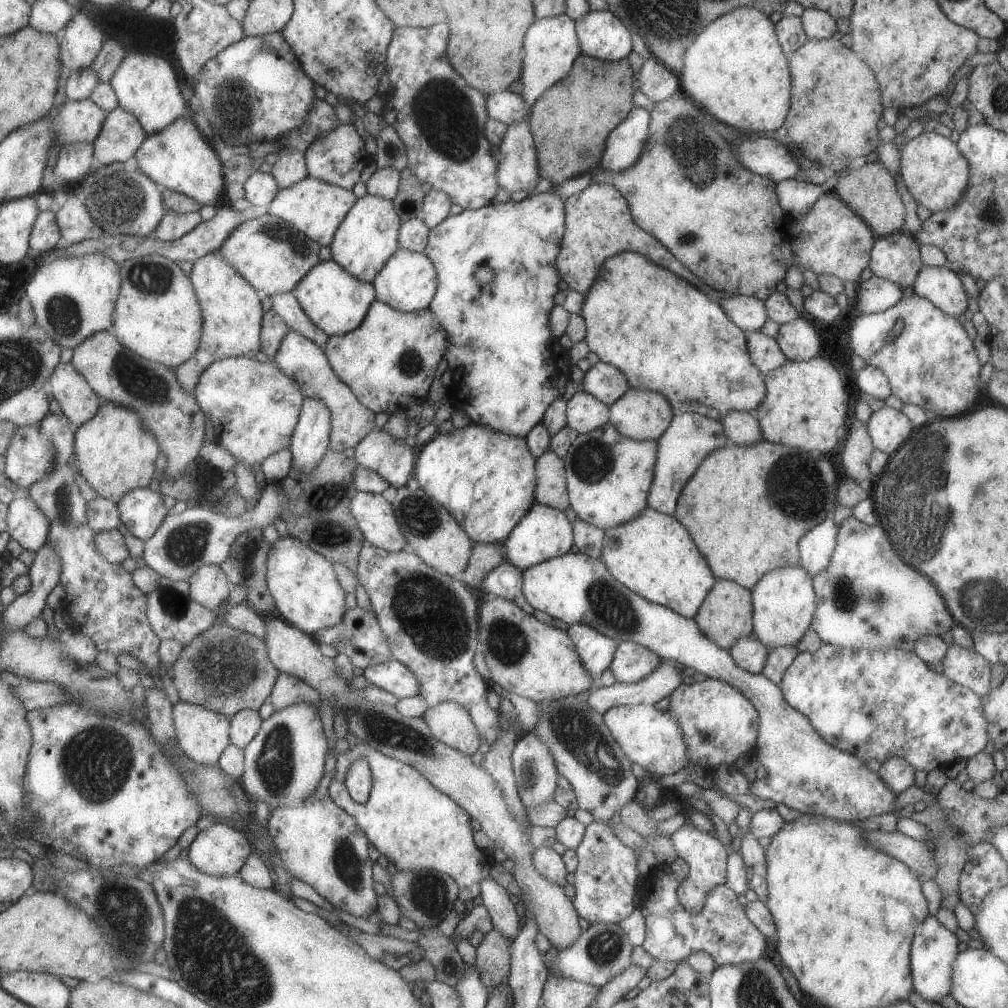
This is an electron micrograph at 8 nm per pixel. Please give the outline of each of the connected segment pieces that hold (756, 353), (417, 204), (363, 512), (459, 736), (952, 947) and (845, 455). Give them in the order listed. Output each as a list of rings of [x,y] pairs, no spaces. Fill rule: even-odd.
[[[759,330],[743,331],[751,362],[764,374],[781,366],[787,357],[777,346],[776,340]]]
[[[408,168],[403,169],[400,172],[398,194],[391,200],[401,223],[418,217],[423,199],[421,183],[417,180],[417,177],[411,174]]]
[[[356,491],[348,507],[366,543],[389,552],[407,549],[391,503],[381,493]]]
[[[452,702],[439,703],[427,707],[422,717],[439,742],[468,757],[477,752],[480,738],[469,713],[462,706]]]
[[[927,915],[919,924],[919,928],[910,942],[910,973],[913,992],[923,1000],[939,1003],[949,996],[952,989],[952,964],[956,959],[959,941],[954,933],[947,930],[934,916]]]
[[[856,419],[849,427],[841,452],[841,466],[845,476],[858,485],[863,481],[871,483],[874,479],[868,467],[868,460],[874,448],[869,433],[866,426]]]

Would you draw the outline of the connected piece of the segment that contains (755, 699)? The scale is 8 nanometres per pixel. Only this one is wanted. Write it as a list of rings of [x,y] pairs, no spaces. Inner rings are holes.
[[[569,551],[530,566],[522,572],[522,593],[531,608],[551,618],[563,620],[568,625],[590,626],[617,644],[634,642],[661,659],[703,673],[707,679],[720,680],[743,694],[758,712],[758,735],[753,753],[767,771],[764,779],[748,784],[747,793],[784,804],[803,815],[821,815],[847,823],[860,823],[869,816],[886,812],[897,816],[909,812],[909,807],[893,809],[897,796],[889,787],[857,757],[827,744],[807,718],[787,704],[779,686],[760,673],[739,668],[729,652],[701,634],[693,619],[653,604],[625,588],[609,574],[600,558]]]

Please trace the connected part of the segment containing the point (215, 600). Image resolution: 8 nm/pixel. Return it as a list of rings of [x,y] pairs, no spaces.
[[[201,565],[186,581],[191,600],[215,613],[231,588],[219,565]]]

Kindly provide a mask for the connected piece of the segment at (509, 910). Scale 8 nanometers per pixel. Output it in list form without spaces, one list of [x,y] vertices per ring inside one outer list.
[[[491,878],[481,879],[479,888],[482,904],[489,913],[492,928],[510,943],[522,928],[519,924],[522,919],[520,907],[512,904],[507,890]]]

